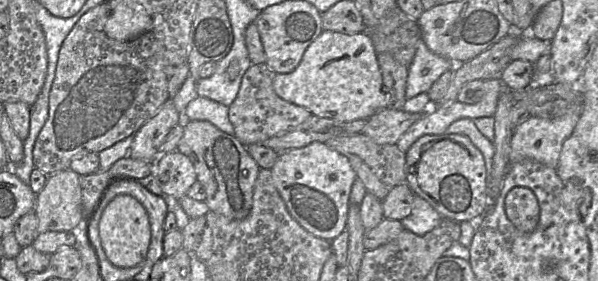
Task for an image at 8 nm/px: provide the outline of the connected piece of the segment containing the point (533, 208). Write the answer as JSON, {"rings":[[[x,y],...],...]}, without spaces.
{"rings":[[[513,187],[505,198],[508,219],[523,233],[531,233],[537,226],[540,207],[534,192],[528,187]]]}

